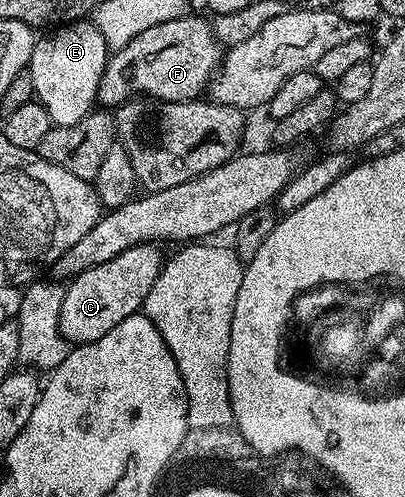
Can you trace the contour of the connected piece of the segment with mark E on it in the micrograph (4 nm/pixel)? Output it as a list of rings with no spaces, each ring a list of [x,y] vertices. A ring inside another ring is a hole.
[[[82,19],[54,28],[45,38],[33,46],[33,54],[27,66],[36,100],[47,107],[54,125],[79,123],[87,114],[94,112],[98,104],[97,92],[103,79],[105,64],[111,50],[92,20]]]

